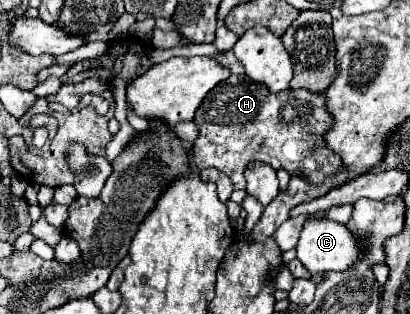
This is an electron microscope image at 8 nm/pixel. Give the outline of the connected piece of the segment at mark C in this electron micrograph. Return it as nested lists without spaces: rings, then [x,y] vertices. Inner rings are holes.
[[[308,218],[304,222],[296,252],[298,252],[298,260],[306,266],[310,276],[318,276],[318,274],[330,272],[330,270],[344,272],[346,266],[352,266],[356,262],[360,248],[344,224],[338,224],[338,222],[332,222],[326,218]]]

